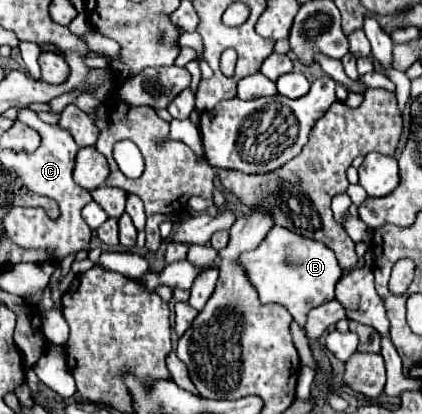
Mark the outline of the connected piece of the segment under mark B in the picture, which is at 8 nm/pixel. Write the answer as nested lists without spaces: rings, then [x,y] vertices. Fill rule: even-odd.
[[[274,226],[256,250],[244,252],[238,258],[238,264],[242,264],[246,270],[246,276],[250,284],[254,284],[260,302],[284,306],[300,324],[304,334],[308,312],[324,302],[334,300],[334,286],[342,276],[342,268],[328,246],[298,236],[282,226]]]

